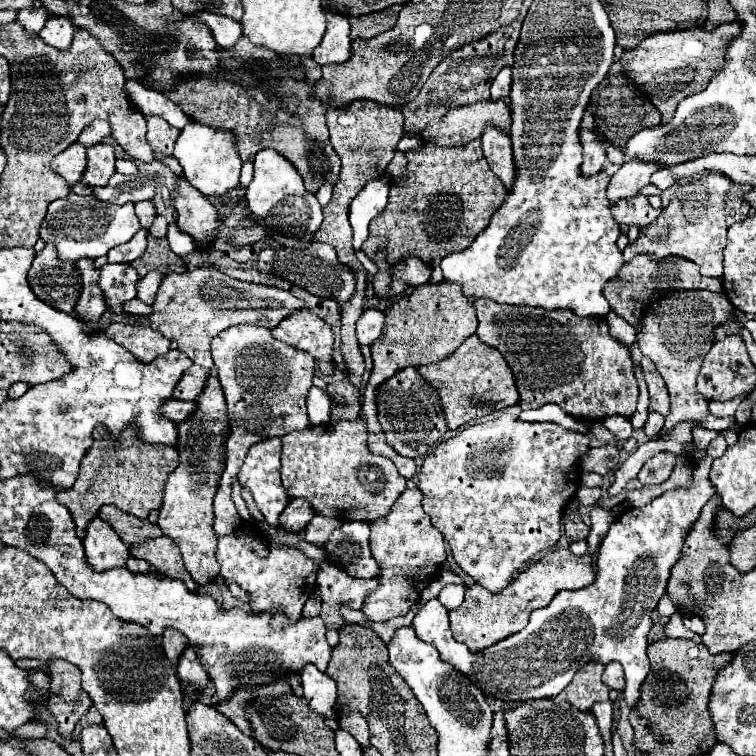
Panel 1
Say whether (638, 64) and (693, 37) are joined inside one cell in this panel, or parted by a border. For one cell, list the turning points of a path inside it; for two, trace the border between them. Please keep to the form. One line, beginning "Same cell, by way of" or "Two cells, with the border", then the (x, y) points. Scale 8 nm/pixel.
Same cell, by way of (666, 63)

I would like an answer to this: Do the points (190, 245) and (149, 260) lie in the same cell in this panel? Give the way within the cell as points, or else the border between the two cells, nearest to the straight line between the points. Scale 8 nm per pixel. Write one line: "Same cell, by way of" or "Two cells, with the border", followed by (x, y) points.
Two cells, with the border (166, 237), (168, 238), (168, 242), (170, 243), (170, 248), (172, 249), (172, 252), (181, 257)

